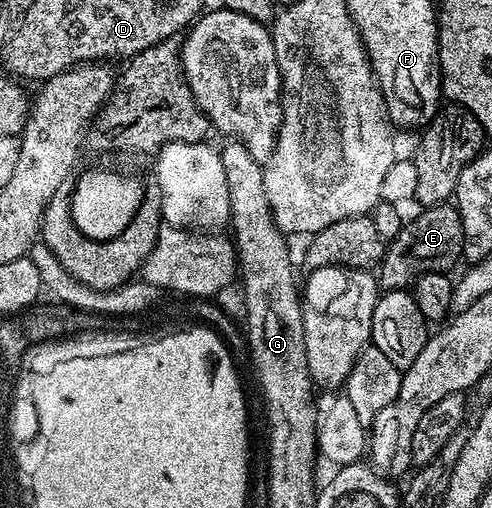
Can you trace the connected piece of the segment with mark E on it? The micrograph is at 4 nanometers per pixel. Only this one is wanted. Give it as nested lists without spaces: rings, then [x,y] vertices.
[[[449,202],[438,203],[432,207],[419,210],[420,213],[414,220],[407,222],[400,229],[400,233],[395,239],[389,240],[388,246],[382,252],[382,262],[377,264],[376,278],[379,288],[386,291],[400,291],[409,288],[415,279],[429,271],[449,272],[450,266],[457,259],[463,258],[462,253],[462,215],[457,206]]]

